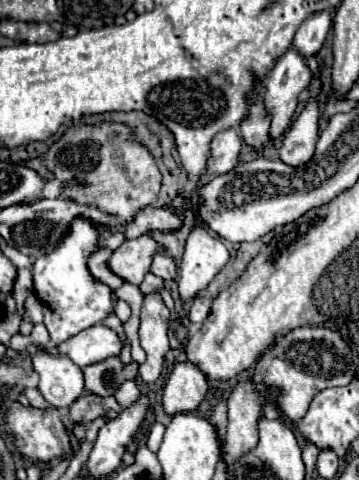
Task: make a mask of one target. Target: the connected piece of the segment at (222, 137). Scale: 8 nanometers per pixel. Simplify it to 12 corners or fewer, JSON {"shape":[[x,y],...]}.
{"shape":[[235,128],[211,142],[207,176],[235,168],[241,138]]}

